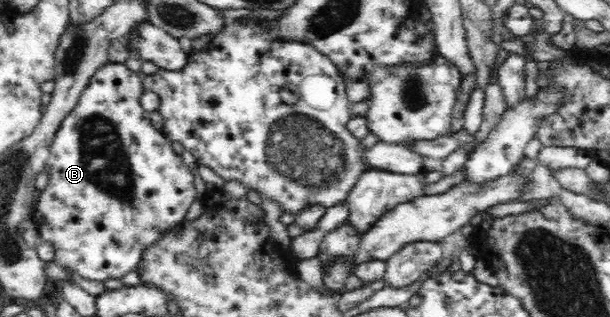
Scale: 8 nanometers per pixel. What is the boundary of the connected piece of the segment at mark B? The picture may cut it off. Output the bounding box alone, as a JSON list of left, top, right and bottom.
[33,64,196,282]

